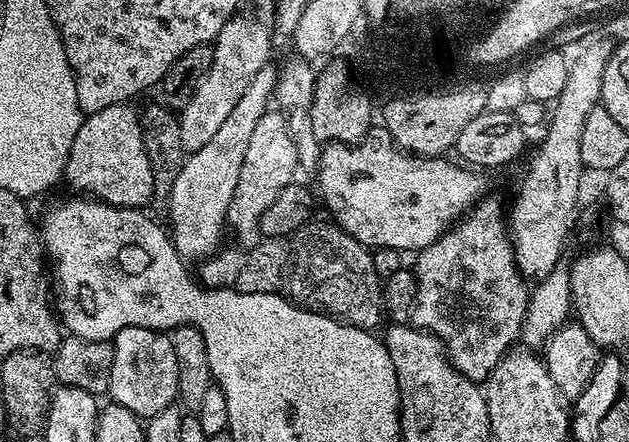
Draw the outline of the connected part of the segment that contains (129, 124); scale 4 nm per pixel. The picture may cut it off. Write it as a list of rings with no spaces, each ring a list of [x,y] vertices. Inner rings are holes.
[[[128,103],[102,107],[102,111],[89,113],[81,120],[78,135],[74,135],[74,147],[70,147],[70,155],[66,159],[62,178],[65,186],[68,184],[72,191],[79,191],[95,200],[123,209],[140,209],[151,202],[154,176],[151,175],[151,163],[144,150],[141,114],[136,109],[132,110],[132,107]]]

